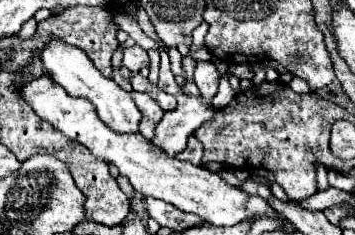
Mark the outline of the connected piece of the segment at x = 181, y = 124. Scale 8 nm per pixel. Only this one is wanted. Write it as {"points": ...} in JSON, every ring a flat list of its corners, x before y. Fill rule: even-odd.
{"points":[[160,51,160,59,162,59,162,61,160,61,160,81,158,81,158,85,160,85,166,93,172,93,172,95,176,97,178,105,176,105,176,109,164,113,162,121,158,123,156,139,152,139,152,143,154,143,156,147,160,147,162,151,166,151,168,155,176,155,176,153,180,153,180,151,186,147,186,141,188,141,188,137,192,135,192,131,196,131,202,123,206,123,208,119,214,117,214,107,212,107,212,103,210,103,208,99,204,99,202,95,198,95,198,97,186,95,186,93,174,83,174,73,170,71,170,59,168,59,168,53,166,53,166,51]]}

